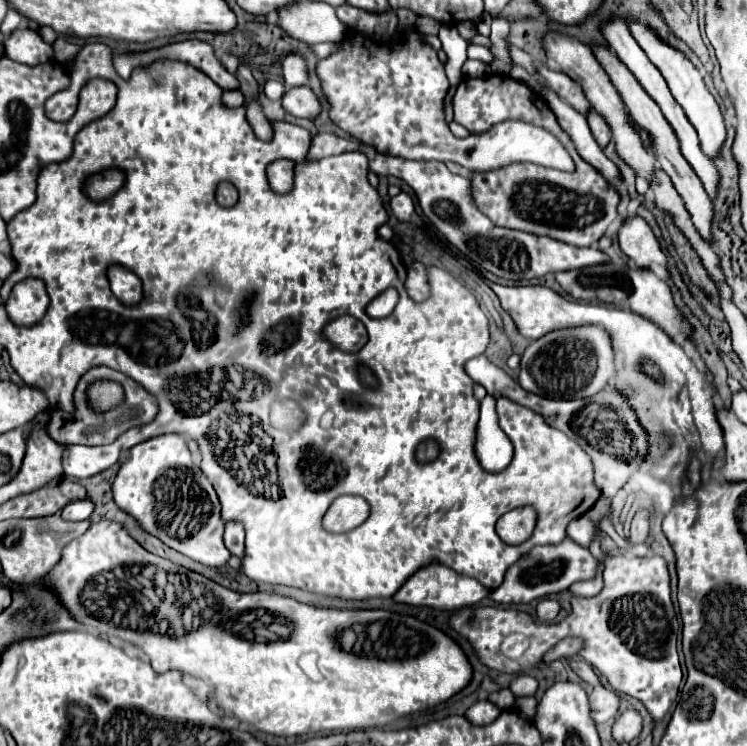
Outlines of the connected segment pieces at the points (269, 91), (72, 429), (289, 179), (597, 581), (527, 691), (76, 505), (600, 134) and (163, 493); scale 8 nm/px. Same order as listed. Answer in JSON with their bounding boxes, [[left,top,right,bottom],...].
[[264,79,286,101],[59,367,158,445],[268,159,294,193],[570,567,602,597],[510,675,538,697],[62,499,94,521],[588,111,612,147],[112,435,230,565]]

